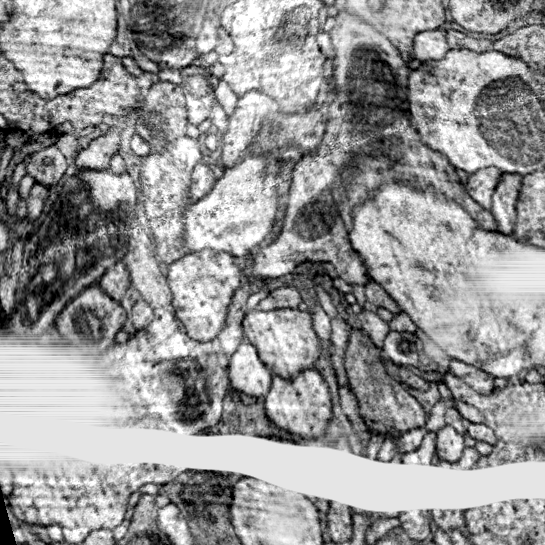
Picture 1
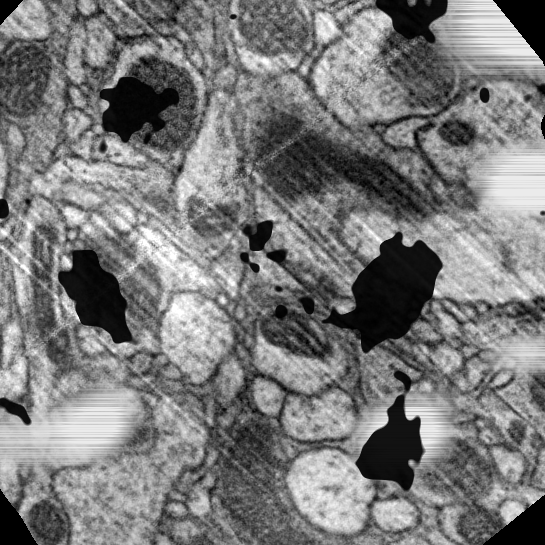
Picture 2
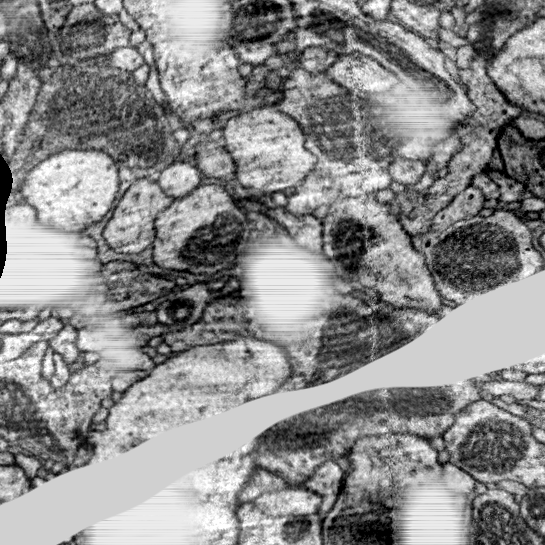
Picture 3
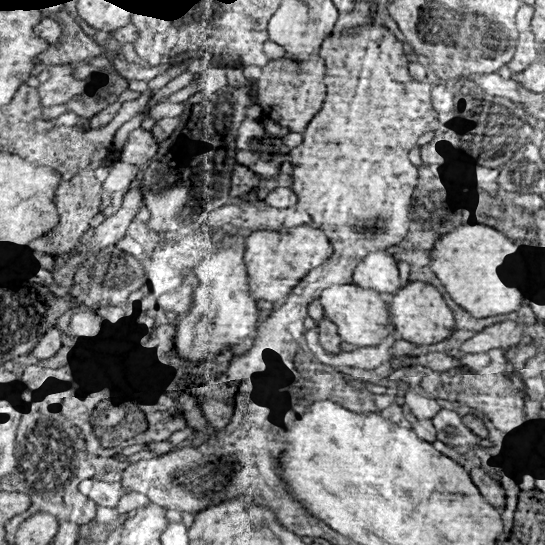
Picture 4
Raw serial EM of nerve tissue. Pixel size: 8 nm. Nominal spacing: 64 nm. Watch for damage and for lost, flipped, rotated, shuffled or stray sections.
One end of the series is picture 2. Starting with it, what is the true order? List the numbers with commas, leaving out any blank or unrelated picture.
2, 3, 1, 4

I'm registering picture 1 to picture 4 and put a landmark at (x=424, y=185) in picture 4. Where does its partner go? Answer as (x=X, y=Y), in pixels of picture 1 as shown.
(x=172, y=487)

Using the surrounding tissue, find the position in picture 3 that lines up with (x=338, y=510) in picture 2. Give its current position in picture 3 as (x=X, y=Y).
(x=49, y=184)

